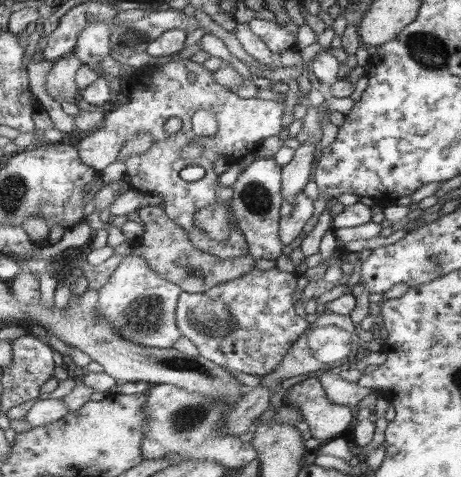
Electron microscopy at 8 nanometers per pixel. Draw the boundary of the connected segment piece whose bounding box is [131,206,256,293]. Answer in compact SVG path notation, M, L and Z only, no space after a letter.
M145 206L139 209L138 214L141 218L140 224L144 226L143 243L131 247L131 254L144 258L160 274L160 277L172 281L172 284L178 284L183 292L207 292L216 284L244 276L256 267L256 261L250 255L221 259L212 253L200 251L192 243L187 229L172 220L162 207Z

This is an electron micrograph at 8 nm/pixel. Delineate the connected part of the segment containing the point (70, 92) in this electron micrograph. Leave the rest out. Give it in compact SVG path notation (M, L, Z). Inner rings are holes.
M74 52L53 61L52 69L47 75L45 88L47 94L61 103L75 103L80 98L79 87L75 84L76 72L81 68L80 60Z

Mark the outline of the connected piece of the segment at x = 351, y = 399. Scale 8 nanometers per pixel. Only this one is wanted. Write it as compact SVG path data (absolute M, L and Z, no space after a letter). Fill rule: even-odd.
M324 371L317 378L322 382L327 397L335 405L355 407L368 394L380 395L378 388L361 387L358 383L346 381L338 371Z

